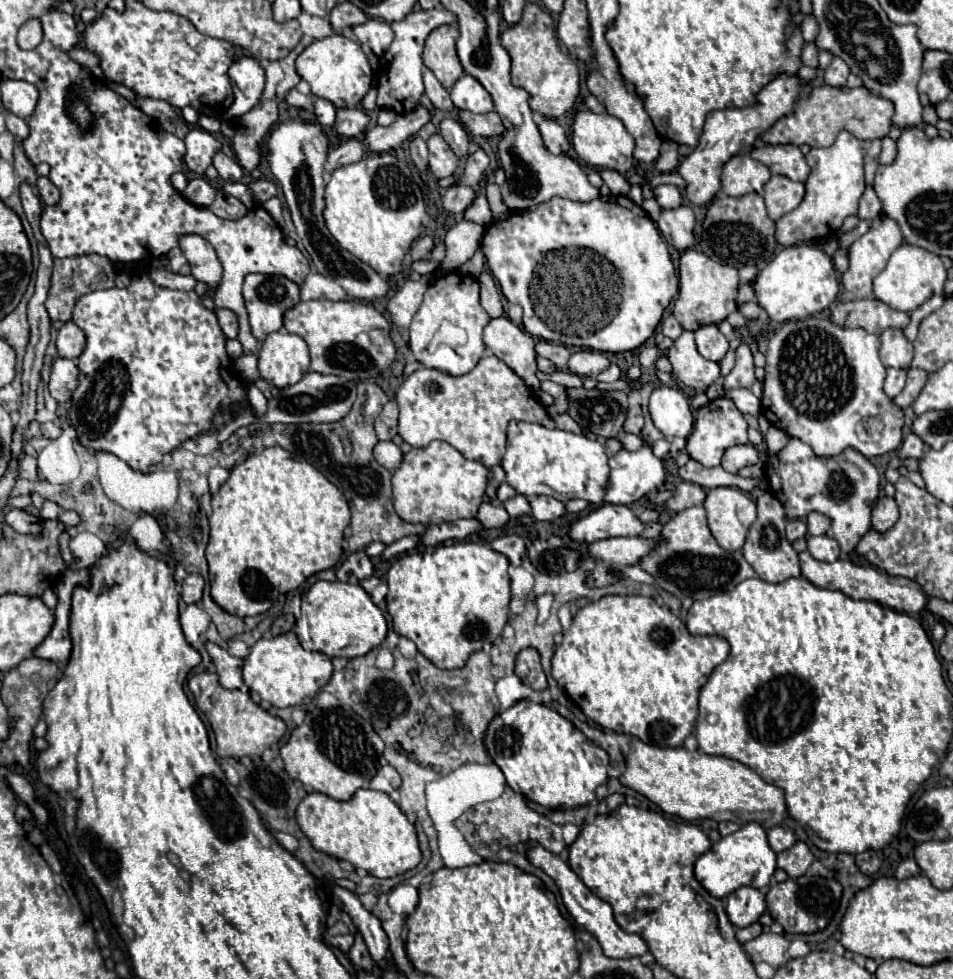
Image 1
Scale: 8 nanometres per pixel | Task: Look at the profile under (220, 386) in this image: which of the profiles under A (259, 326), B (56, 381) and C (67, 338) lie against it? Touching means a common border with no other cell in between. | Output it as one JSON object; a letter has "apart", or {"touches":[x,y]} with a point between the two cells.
{"A":"apart","B":{"touches":[78,381]},"C":{"touches":[84,337]}}

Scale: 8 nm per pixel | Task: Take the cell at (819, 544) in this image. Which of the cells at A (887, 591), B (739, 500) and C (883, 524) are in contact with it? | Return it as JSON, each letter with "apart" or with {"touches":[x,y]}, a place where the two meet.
{"A":{"touches":[821,560]},"B":"apart","C":"apart"}

